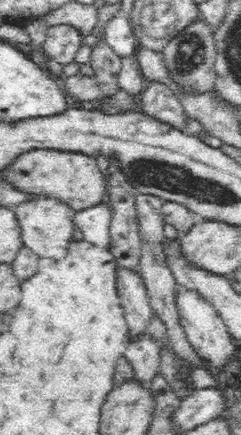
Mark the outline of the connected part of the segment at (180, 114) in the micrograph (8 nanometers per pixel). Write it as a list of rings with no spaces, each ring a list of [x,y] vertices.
[[[147,80],[142,92],[142,109],[163,123],[178,128],[185,121],[185,110],[173,88],[166,82]]]

